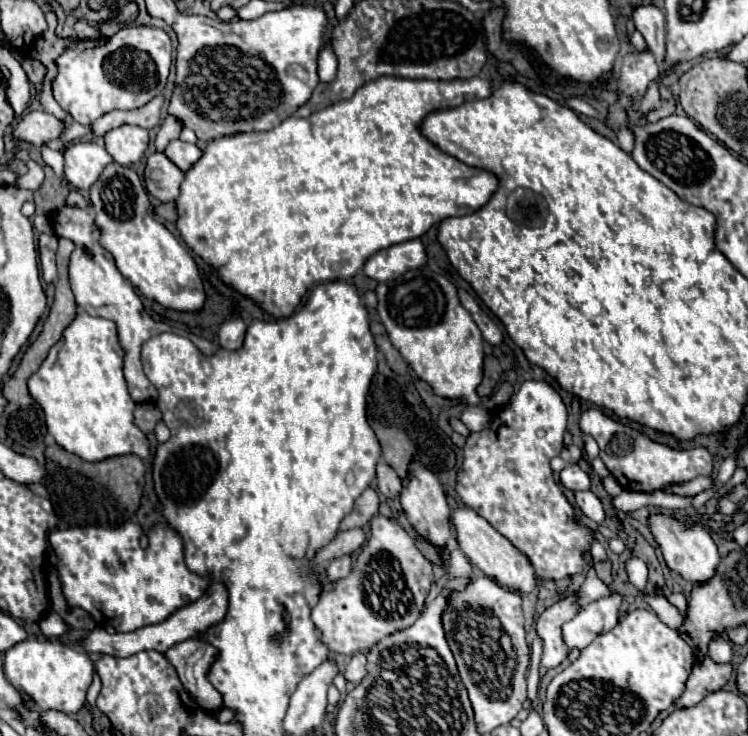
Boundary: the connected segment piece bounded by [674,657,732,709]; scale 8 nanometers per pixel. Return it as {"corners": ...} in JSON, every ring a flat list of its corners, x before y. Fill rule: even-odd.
{"corners":[[702,657,692,667,692,673,686,681,684,693,674,703,678,709,696,707,708,693,722,689,730,679,730,663,714,663,710,657]]}

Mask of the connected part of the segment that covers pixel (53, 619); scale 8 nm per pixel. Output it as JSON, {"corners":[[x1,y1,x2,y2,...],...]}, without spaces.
{"corners":[[48,611,40,621,40,633,48,639,58,639,62,637,64,633,68,633,68,625,64,623,64,619,56,613,56,611]]}

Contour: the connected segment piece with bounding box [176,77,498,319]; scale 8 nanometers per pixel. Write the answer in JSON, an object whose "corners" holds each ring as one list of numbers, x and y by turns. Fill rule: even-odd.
{"corners":[[380,77,360,87,352,99,334,103,306,119,288,117,270,131,214,139,186,171,180,197,176,199,176,229,188,249,202,257,230,289,254,301,274,319,292,315,310,287,324,281,350,279,372,253,416,239,446,217,470,215,490,199,498,185,492,173,472,169,442,153,418,129,430,111,488,95,490,83,478,77,464,81],[384,135,394,137,384,141,390,147,380,151]]}

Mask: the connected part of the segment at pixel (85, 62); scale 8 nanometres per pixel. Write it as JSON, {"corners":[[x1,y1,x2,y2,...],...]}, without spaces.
{"corners":[[128,25,112,37,84,39,66,47,56,59,58,75,52,81,54,99,74,121,88,125,114,109,138,109,162,93,172,63,172,43,164,29]]}

